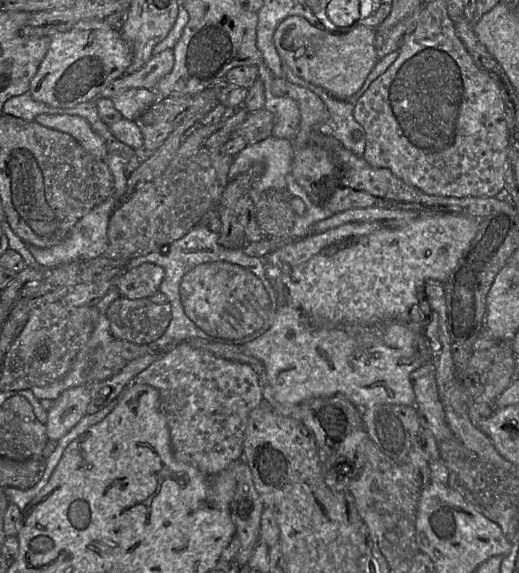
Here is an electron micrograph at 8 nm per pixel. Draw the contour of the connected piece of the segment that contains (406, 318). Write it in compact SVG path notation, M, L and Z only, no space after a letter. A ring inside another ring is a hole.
M421 212L403 226L382 228L371 234L332 244L289 272L270 277L275 289L276 311L269 328L257 338L229 341L207 336L207 340L239 344L260 360L266 370L274 398L282 404L299 405L305 400L342 394L360 409L377 404L415 406L410 374L431 361L424 323L432 321L425 286L428 280L445 283L478 231L478 220L456 213Z

